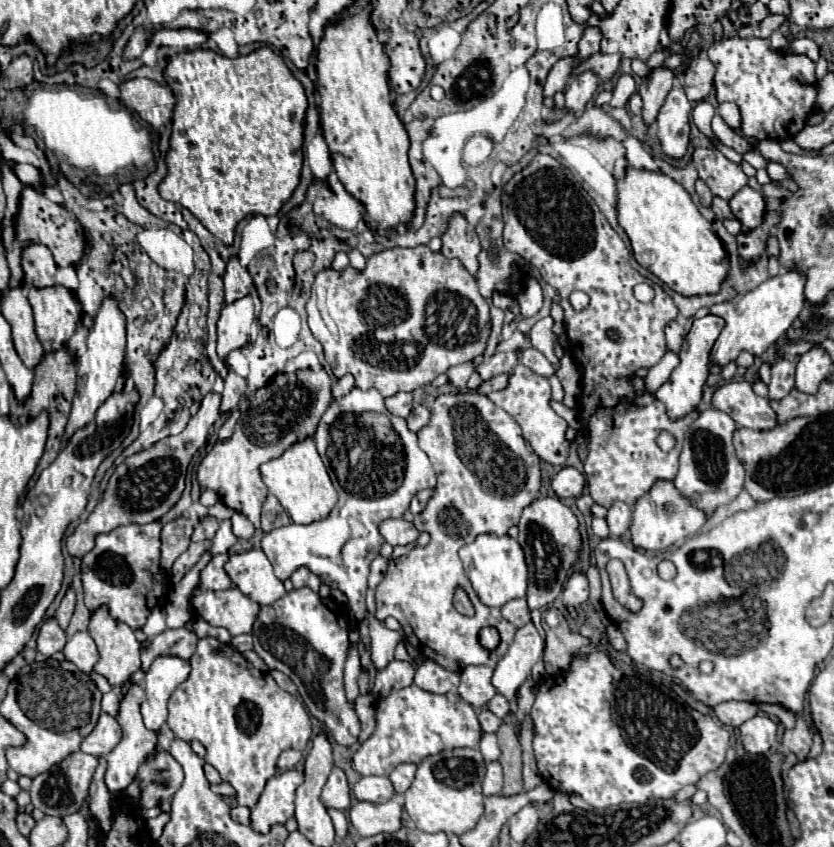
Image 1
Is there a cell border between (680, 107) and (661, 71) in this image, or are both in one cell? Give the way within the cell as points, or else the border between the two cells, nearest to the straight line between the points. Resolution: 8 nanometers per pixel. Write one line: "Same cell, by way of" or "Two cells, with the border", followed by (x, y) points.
Two cells, with the border (654, 126), (658, 112), (668, 92), (677, 83)

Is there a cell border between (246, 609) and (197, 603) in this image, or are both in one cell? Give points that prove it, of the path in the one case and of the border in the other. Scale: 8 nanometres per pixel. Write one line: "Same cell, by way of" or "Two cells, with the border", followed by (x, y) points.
Same cell, by way of (230, 620), (217, 621)

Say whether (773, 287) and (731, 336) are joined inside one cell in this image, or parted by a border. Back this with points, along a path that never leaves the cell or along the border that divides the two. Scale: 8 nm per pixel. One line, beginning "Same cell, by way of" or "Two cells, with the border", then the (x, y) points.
Same cell, by way of (750, 313)

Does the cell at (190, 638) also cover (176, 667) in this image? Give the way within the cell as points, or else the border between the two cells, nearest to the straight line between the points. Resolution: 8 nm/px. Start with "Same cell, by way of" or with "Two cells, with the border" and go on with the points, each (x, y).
Two cells, with the border (145, 671), (149, 670), (149, 667), (152, 665), (152, 662), (159, 655), (174, 655), (186, 659), (187, 661), (190, 661)

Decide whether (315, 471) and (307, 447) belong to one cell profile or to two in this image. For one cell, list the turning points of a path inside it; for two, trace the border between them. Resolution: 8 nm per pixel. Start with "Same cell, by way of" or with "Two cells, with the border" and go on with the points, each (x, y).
Same cell, by way of (313, 459)

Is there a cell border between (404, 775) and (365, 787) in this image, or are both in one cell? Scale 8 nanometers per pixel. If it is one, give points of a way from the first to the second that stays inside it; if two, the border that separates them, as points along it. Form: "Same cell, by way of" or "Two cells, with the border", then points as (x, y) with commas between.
Two cells, with the border (389, 777), (389, 779), (392, 781), (395, 790), (396, 798)

